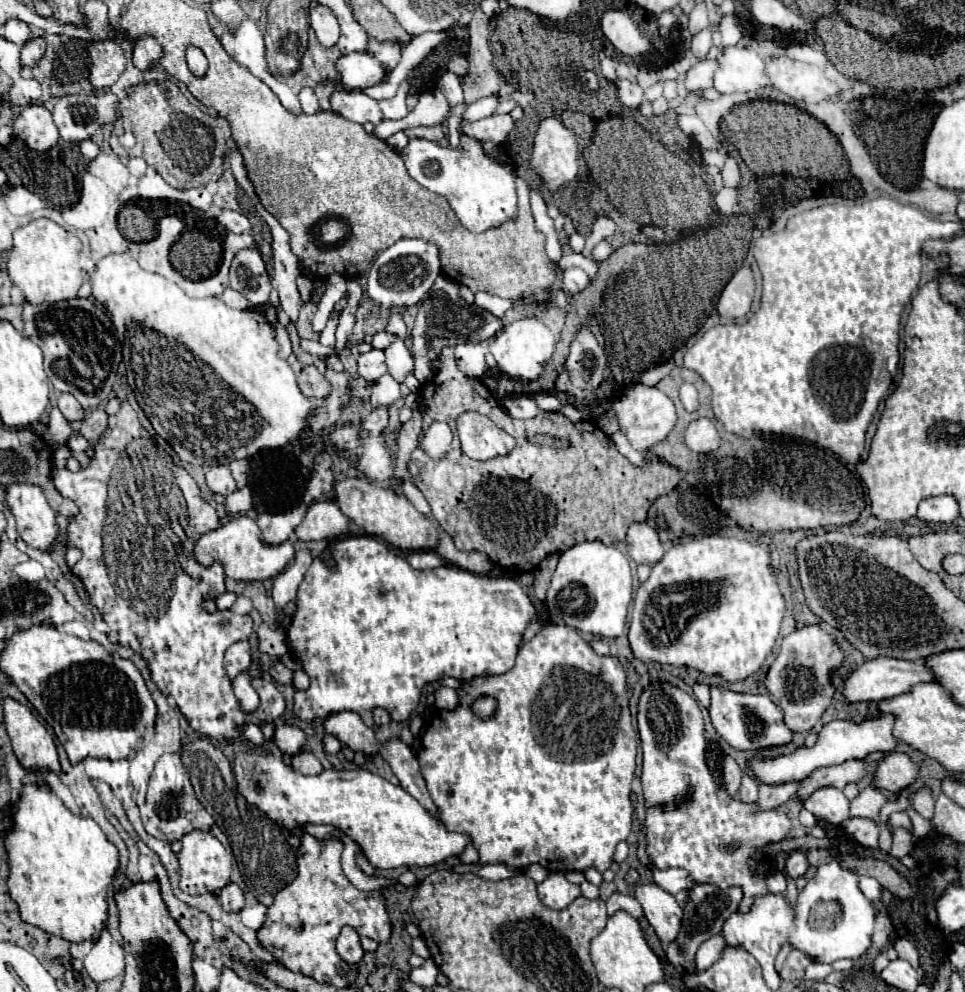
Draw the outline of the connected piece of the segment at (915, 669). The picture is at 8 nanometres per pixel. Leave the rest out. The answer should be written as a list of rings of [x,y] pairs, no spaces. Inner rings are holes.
[[[876,657],[866,661],[862,667],[852,671],[846,679],[844,695],[848,701],[882,701],[890,699],[902,693],[912,691],[918,683],[930,683],[934,681],[934,671],[926,667],[924,661],[904,661],[904,659],[890,659],[890,657]]]

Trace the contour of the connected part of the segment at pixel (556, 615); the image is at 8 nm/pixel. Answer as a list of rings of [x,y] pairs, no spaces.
[[[582,541],[566,549],[558,561],[546,607],[550,617],[596,637],[620,637],[632,601],[632,569],[628,557],[614,545]]]

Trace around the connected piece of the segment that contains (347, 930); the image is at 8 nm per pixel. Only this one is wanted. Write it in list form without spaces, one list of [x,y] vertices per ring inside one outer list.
[[[344,927],[336,939],[336,951],[346,963],[358,963],[364,957],[360,935],[352,927]]]

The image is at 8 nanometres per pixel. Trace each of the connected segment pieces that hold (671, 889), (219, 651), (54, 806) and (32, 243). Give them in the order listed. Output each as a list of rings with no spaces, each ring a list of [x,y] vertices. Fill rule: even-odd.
[[[656,869],[654,871],[654,883],[672,895],[678,893],[680,889],[692,889],[696,885],[690,879],[690,875],[686,875],[686,871],[682,871],[682,869],[664,869],[664,871]]]
[[[122,401],[120,411],[108,417],[108,429],[94,443],[94,457],[90,465],[82,467],[82,471],[78,473],[70,473],[68,469],[54,469],[52,475],[54,475],[56,489],[64,497],[74,499],[74,503],[79,507],[79,514],[68,525],[68,545],[82,549],[82,559],[72,567],[72,571],[74,575],[82,579],[86,591],[90,593],[92,605],[98,607],[104,621],[108,623],[110,643],[130,647],[148,661],[152,681],[158,685],[158,689],[166,697],[176,701],[178,709],[182,711],[186,721],[192,725],[192,729],[206,737],[214,737],[218,741],[236,739],[242,735],[242,725],[246,723],[262,725],[262,723],[272,723],[276,719],[276,717],[266,717],[264,721],[264,717],[242,713],[232,693],[230,679],[222,665],[224,651],[232,643],[252,633],[252,619],[250,615],[236,615],[236,613],[206,613],[200,607],[202,599],[226,593],[224,569],[220,563],[212,563],[210,567],[204,567],[197,561],[188,563],[190,551],[194,551],[195,545],[188,541],[186,529],[178,520],[178,513],[181,510],[188,512],[186,491],[182,491],[178,483],[182,483],[182,479],[186,479],[186,475],[189,474],[182,467],[174,465],[170,456],[166,463],[166,459],[162,459],[162,453],[158,455],[156,449],[158,447],[154,437],[142,427],[136,411],[130,407],[128,401]],[[121,457],[130,459],[132,481],[134,481],[134,487],[138,489],[132,505],[120,505],[122,499],[116,488],[117,484],[108,484],[110,471]],[[135,545],[138,545],[138,554],[131,554]],[[174,547],[178,547],[178,551],[184,551],[184,555],[178,555],[178,563],[174,563]]]
[[[46,783],[22,785],[18,803],[6,813],[12,821],[4,837],[10,865],[8,891],[20,909],[22,921],[74,943],[96,939],[108,917],[106,891],[118,869],[118,849],[106,839],[104,831],[94,819],[72,813]]]
[[[36,219],[14,231],[14,247],[8,255],[8,275],[32,305],[74,299],[82,285],[82,269],[78,263],[80,251],[82,241],[76,235],[50,219]]]

